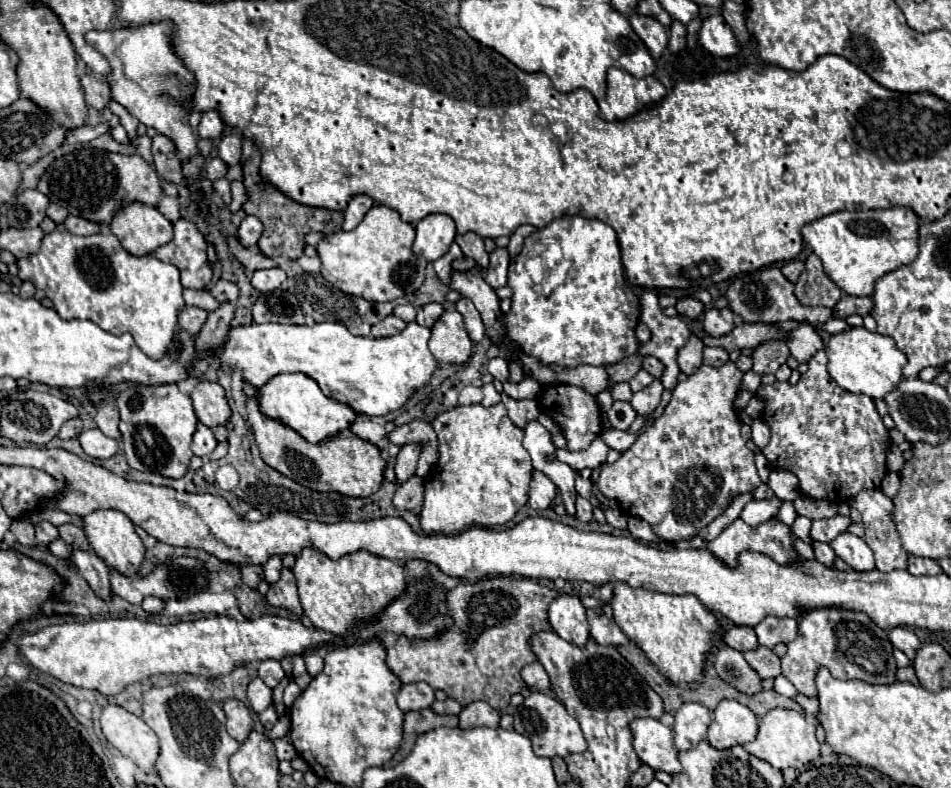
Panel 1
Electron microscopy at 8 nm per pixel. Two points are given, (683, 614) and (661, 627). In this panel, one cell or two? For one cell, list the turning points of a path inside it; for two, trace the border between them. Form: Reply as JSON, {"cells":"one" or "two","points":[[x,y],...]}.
{"cells":"one","points":[[671,619]]}

